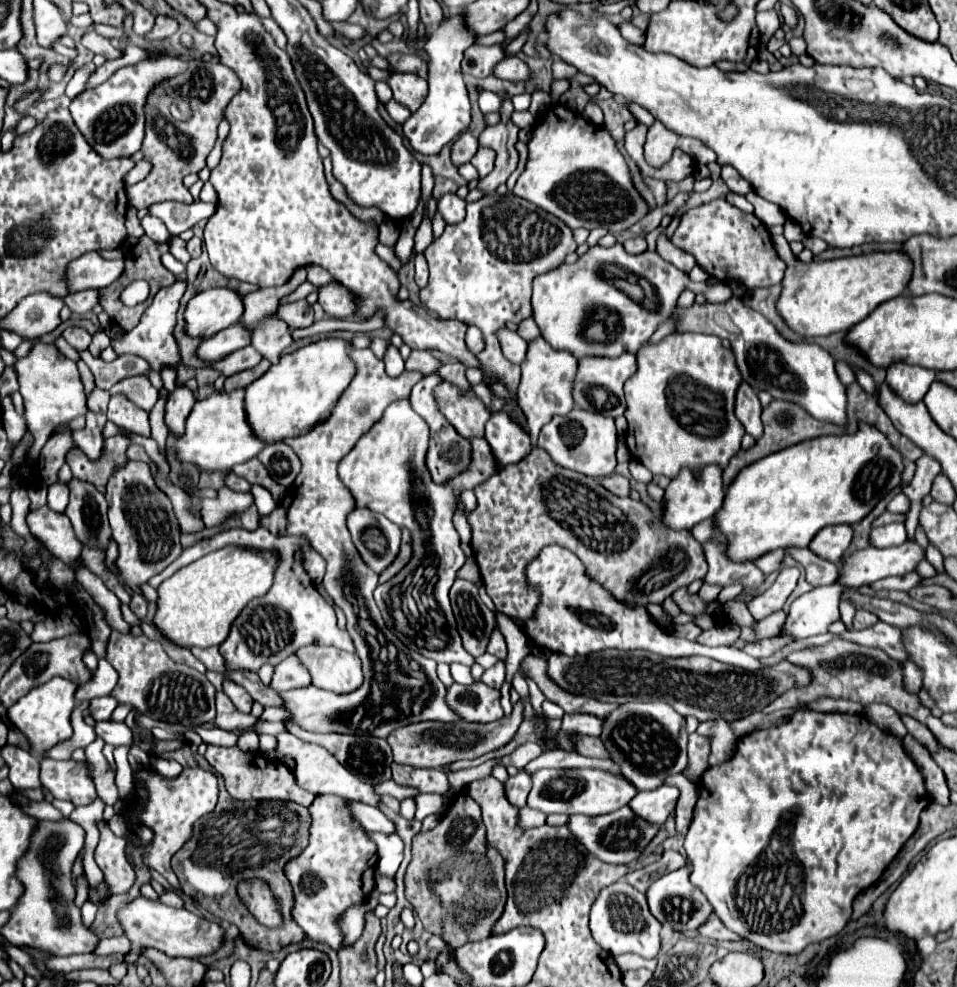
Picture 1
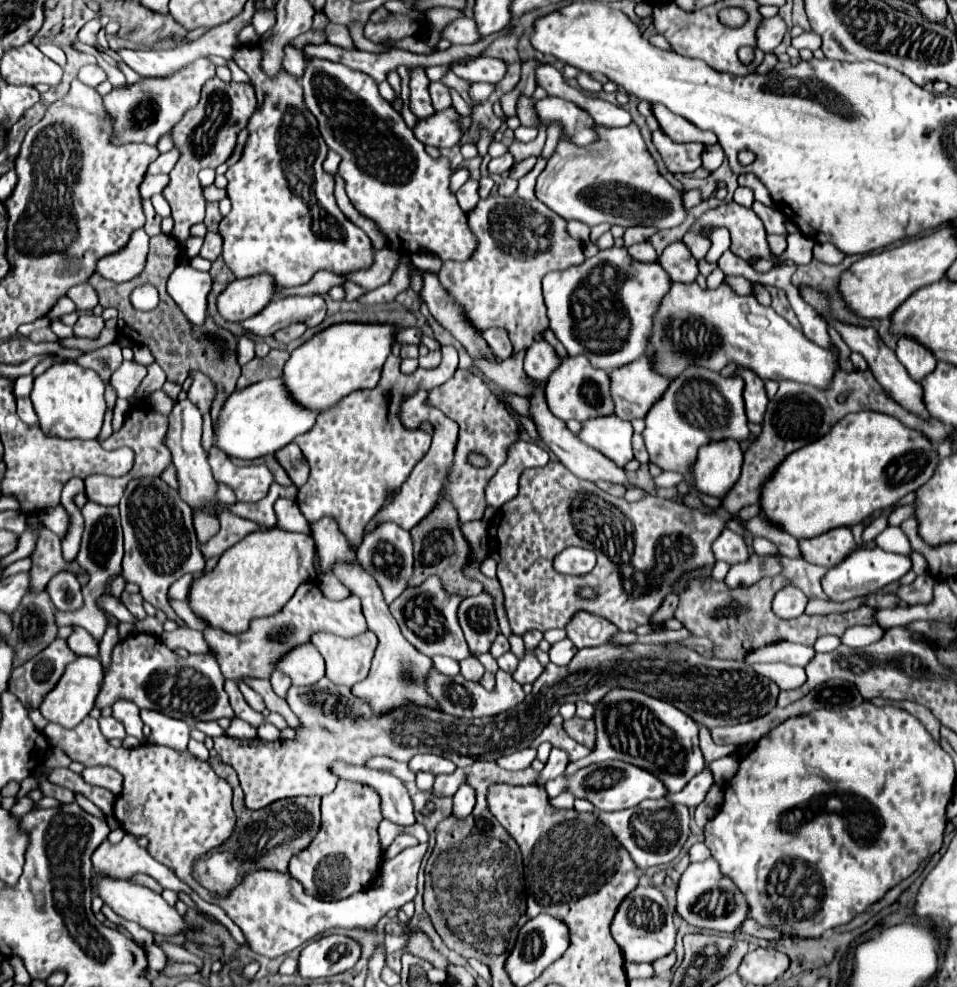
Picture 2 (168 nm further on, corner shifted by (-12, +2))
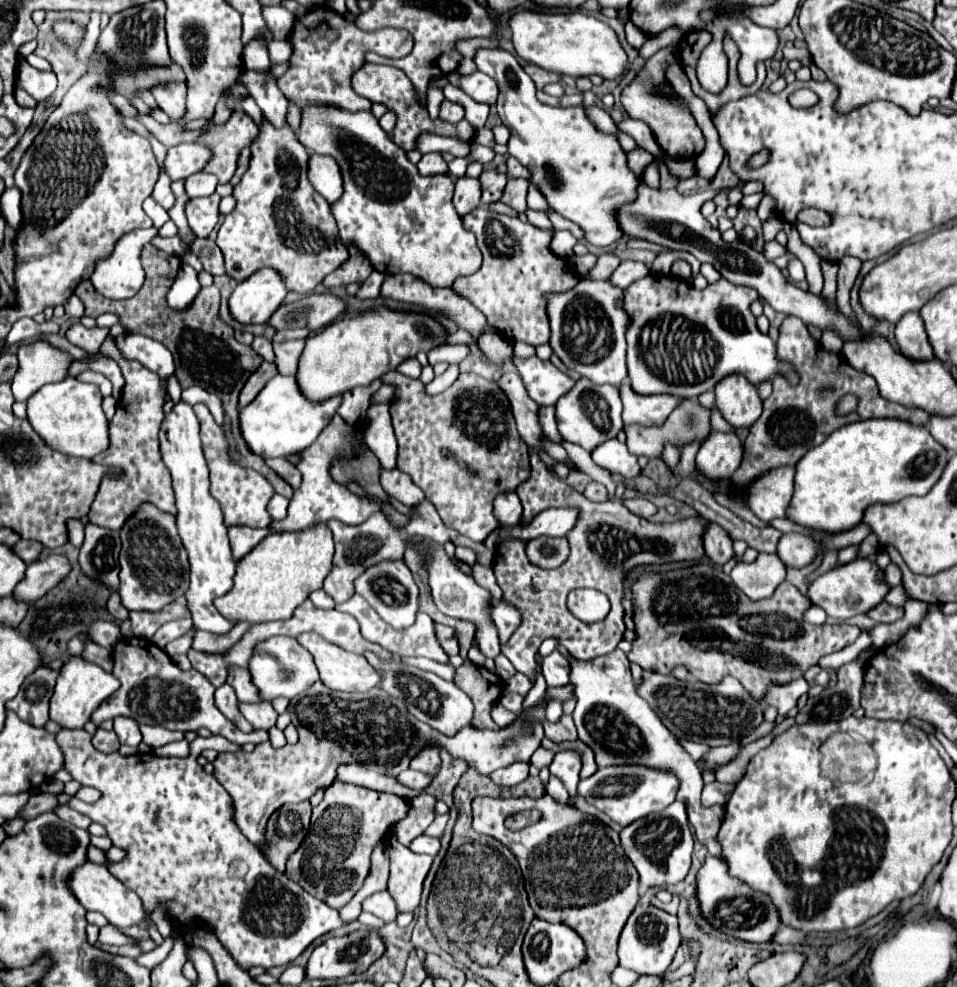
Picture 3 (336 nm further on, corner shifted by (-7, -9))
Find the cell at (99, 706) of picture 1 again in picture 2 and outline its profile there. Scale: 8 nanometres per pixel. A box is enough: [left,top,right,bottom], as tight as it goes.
[112,700,146,742]

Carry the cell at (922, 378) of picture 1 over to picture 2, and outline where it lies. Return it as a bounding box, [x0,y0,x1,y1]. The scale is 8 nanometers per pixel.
[896,336,936,382]

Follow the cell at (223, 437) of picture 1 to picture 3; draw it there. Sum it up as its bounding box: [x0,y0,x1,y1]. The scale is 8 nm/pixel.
[239,375,341,459]

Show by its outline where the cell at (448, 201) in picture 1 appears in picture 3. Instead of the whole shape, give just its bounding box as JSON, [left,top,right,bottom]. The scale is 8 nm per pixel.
[453,177,481,217]

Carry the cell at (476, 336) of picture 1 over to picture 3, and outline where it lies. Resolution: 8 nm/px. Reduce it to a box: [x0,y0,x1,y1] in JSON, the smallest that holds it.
[479,333,513,365]

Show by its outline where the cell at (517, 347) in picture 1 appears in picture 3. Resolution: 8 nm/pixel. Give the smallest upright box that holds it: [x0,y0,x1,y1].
[515,357,573,405]

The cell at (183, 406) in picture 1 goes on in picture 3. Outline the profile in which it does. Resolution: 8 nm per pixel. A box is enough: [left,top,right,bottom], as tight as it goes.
[159,401,235,633]

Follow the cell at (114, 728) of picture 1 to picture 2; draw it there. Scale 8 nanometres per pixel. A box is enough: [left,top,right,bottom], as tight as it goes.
[100,718,126,740]

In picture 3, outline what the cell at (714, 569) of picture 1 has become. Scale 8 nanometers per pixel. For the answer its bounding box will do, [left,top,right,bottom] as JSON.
[703,523,735,565]

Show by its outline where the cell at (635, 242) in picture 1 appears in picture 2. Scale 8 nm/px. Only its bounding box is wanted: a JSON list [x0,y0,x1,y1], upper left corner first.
[628,242,656,262]

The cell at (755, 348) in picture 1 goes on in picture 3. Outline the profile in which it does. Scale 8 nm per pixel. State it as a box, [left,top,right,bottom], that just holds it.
[625,275,797,399]

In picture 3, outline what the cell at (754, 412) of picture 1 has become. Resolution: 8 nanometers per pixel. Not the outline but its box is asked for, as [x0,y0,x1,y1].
[715,375,761,429]

